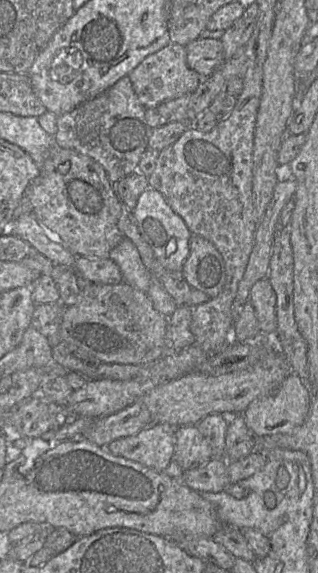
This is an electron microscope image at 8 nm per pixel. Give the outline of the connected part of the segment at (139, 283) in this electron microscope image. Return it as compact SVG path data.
M124 237L109 253L122 273L123 281L146 292L151 282L152 273L144 265L134 243Z

